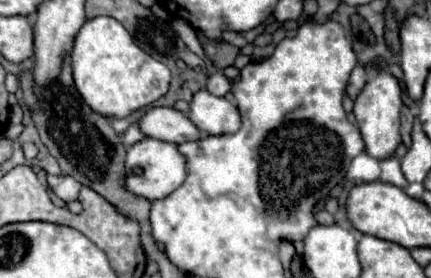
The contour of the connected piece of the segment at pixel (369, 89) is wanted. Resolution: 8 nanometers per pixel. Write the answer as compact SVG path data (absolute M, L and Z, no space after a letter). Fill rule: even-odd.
M380 73L366 83L362 93L354 101L354 117L364 139L364 151L374 159L388 159L394 155L396 147L402 143L400 139L400 107L402 107L402 89L398 79L390 73Z

